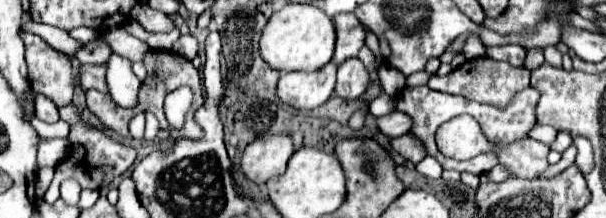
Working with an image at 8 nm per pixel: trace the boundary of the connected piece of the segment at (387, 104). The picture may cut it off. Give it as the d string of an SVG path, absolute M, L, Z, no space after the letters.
M381 94L379 98L375 98L371 104L369 104L369 112L373 114L373 116L383 116L383 114L389 114L389 112L393 112L395 110L395 100L391 98L391 96L387 96L387 94Z

